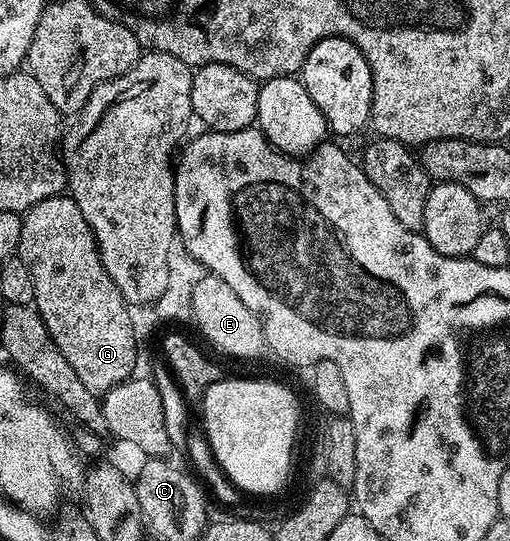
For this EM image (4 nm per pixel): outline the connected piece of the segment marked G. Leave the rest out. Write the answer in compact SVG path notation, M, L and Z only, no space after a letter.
M69 194L48 197L22 215L17 258L22 259L32 273L34 307L47 326L52 341L64 353L65 360L72 365L80 381L97 396L102 397L114 386L131 378L136 371L140 343L133 335L129 306L100 261L94 230L88 225L88 221L84 221L84 213L80 213L76 201Z

